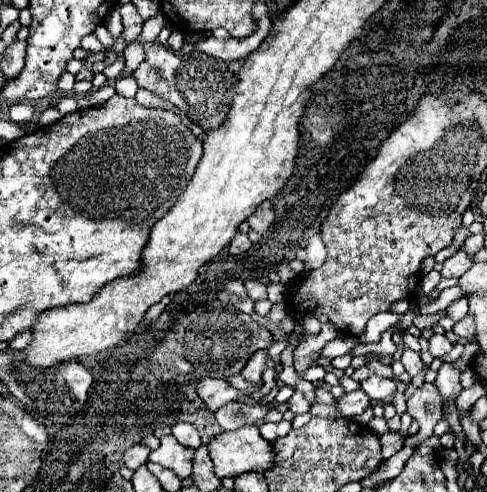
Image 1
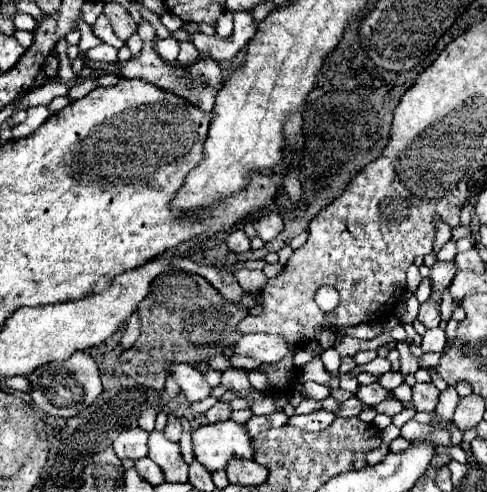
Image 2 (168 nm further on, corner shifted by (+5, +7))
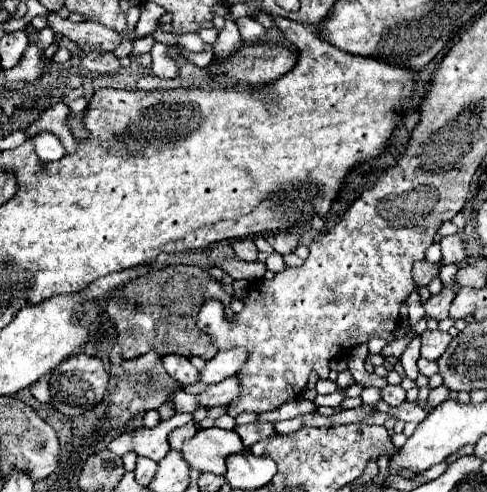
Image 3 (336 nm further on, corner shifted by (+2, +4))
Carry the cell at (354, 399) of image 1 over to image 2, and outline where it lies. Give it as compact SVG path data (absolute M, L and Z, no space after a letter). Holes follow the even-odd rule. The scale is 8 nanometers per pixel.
M374 382L374 384L368 384L368 386L360 386L356 396L368 406L376 406L390 396L390 390L386 390L380 382Z

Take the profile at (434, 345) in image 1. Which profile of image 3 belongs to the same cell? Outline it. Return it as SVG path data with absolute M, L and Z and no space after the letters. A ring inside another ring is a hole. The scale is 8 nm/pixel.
M425 331L421 335L421 357L425 357L425 359L439 359L445 353L449 343L451 343L451 335L449 333Z

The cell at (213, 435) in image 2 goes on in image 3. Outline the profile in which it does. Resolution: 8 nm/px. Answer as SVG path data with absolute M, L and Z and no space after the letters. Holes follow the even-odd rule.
M211 427L199 429L189 441L185 441L181 455L191 469L225 475L225 459L233 453L245 451L247 449L235 431Z

